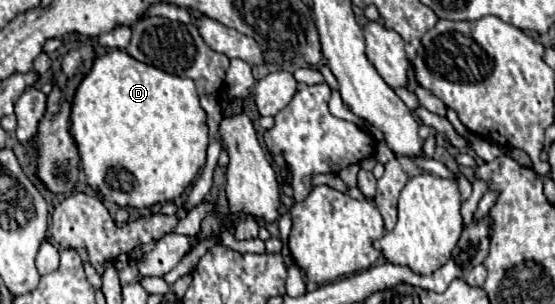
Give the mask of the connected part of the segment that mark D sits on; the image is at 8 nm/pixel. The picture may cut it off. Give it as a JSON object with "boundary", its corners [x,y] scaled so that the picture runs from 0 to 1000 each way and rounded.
{"boundary":[[[204,164],[186,184],[178,184],[168,204],[164,237],[153,250],[153,263],[142,276],[132,362],[128,362],[128,441],[135,454],[142,513],[146,513],[146,546],[150,566],[157,572],[157,605],[182,638],[189,658],[207,664],[218,684],[272,684],[279,671],[297,671],[297,664],[315,664],[319,651],[330,645],[337,612],[355,586],[362,553],[369,546],[369,513],[373,513],[373,480],[377,480],[377,428],[373,428],[373,375],[359,342],[359,309],[351,296],[351,276],[344,257],[326,257],[315,243],[301,243],[279,217],[265,217],[243,191],[236,191],[225,164]]]}

